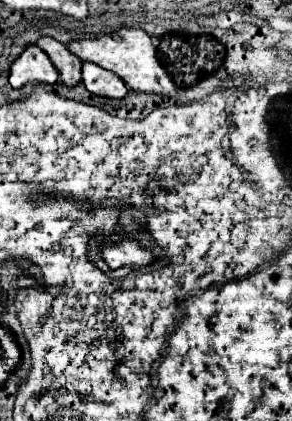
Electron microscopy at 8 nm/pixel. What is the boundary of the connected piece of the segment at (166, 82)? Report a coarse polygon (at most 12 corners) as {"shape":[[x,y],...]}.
{"shape":[[146,31],[70,41],[140,93],[176,95]]}

